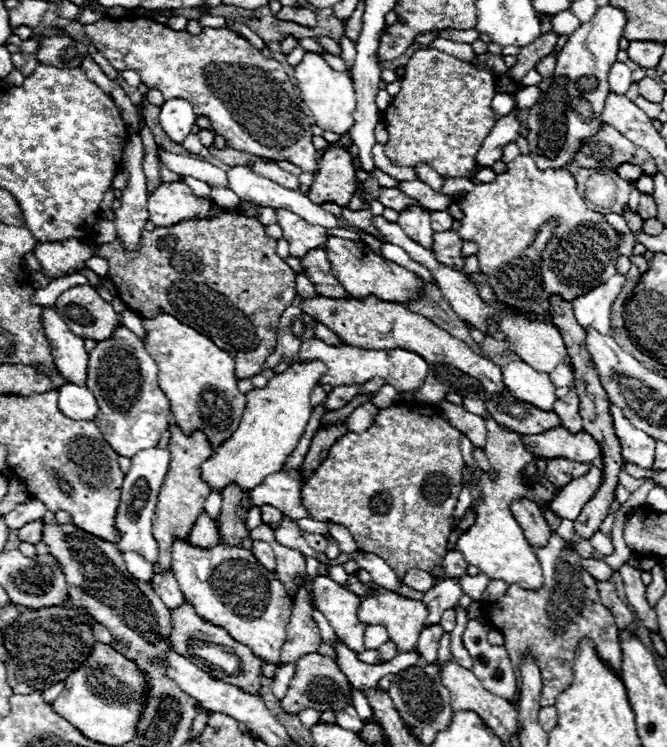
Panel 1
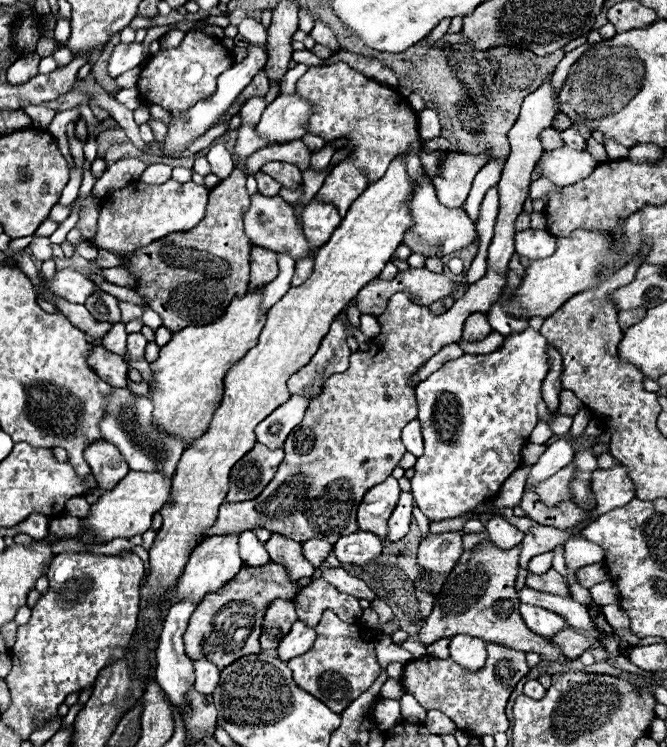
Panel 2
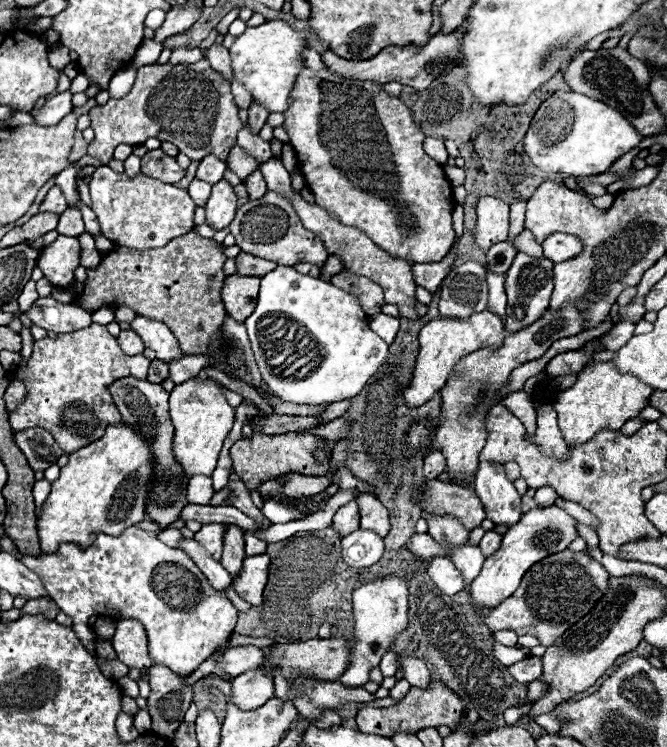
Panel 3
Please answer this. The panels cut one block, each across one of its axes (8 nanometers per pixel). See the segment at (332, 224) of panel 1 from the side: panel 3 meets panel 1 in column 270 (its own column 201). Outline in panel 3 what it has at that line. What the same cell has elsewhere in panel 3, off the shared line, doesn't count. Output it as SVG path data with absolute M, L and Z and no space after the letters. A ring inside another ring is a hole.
M192 180L190 186L188 186L188 194L192 196L192 200L196 202L196 206L204 206L208 202L208 196L210 196L210 184L202 182L202 180Z

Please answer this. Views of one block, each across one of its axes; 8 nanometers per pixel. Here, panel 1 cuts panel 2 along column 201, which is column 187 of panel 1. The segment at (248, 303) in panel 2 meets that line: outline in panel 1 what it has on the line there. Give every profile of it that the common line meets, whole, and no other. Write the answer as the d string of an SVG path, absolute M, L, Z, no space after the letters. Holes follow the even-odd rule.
M160 314L154 320L144 318L144 328L144 348L158 364L158 384L168 396L178 428L188 436L194 430L202 430L214 448L228 442L246 408L246 396L236 386L238 378L234 376L234 358L218 348L210 338L182 324L174 316Z

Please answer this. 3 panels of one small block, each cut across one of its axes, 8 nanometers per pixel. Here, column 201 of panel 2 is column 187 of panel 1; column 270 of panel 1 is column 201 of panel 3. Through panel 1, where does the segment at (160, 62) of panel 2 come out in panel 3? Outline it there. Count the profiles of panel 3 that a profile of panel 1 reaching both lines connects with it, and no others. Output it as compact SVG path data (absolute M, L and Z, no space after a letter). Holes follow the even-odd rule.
M206 58L194 64L142 66L138 68L136 82L126 98L108 100L108 104L92 108L88 116L90 116L90 126L96 134L96 138L88 146L88 156L98 158L100 164L110 164L114 156L114 148L118 144L136 146L136 144L144 144L148 138L158 138L162 142L176 144L178 150L186 154L190 160L202 160L208 154L214 154L214 156L220 156L220 160L226 160L230 150L236 146L236 134L242 130L242 124L238 120L238 108L230 94L230 82L224 80L218 72L214 72Z

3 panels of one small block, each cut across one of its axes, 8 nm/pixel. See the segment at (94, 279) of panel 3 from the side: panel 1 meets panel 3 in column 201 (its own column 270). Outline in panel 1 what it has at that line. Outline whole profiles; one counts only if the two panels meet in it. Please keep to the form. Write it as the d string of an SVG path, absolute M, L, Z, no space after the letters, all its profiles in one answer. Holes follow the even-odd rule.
M220 212L212 220L190 220L170 228L156 228L152 232L144 230L134 252L126 252L122 240L102 244L96 250L96 256L108 258L110 282L130 310L140 312L144 318L168 312L182 324L196 328L218 348L232 352L232 358L236 360L236 378L240 380L262 372L266 358L276 348L278 320L296 298L296 274L276 254L276 244L278 240L268 236L258 220Z

